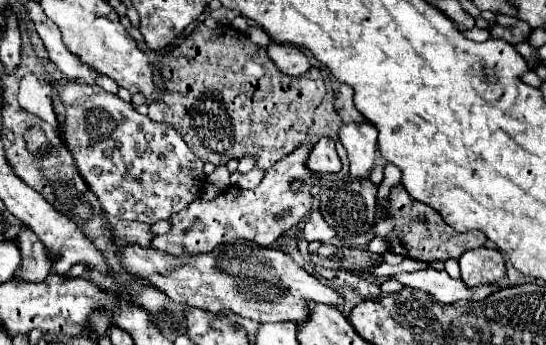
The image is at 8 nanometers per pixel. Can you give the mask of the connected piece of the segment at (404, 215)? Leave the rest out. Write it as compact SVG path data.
M401 184L393 186L385 212L389 212L395 218L395 230L389 236L391 250L405 258L415 258L415 260L423 260L423 262L449 260L449 258L459 260L463 252L485 246L485 242L487 242L487 238L485 238L485 234L481 234L481 230L457 232L457 230L449 228L447 222L441 218L441 214L437 214L431 206L425 206L423 202L417 202L415 198L411 198Z

